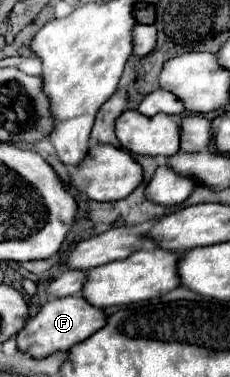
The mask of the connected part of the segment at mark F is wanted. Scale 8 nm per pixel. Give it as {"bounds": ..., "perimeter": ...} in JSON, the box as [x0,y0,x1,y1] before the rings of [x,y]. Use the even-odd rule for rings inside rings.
{"bounds":[17,296,107,358],"perimeter":[[[63,296],[61,300],[49,300],[35,318],[17,334],[17,346],[23,352],[29,352],[33,358],[45,358],[57,350],[69,350],[73,344],[89,338],[93,332],[101,330],[107,320],[103,308],[89,304],[83,296]]]}

